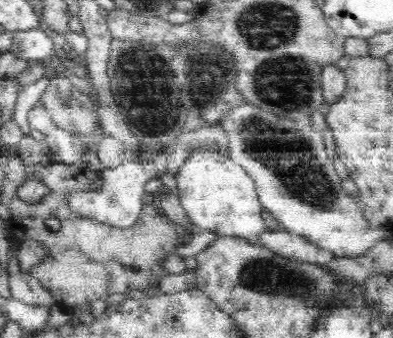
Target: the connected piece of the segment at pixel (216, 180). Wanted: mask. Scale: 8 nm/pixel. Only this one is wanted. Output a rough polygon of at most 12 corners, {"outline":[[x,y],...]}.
{"outline":[[229,156],[183,164],[176,195],[198,230],[256,245],[255,180]]}

